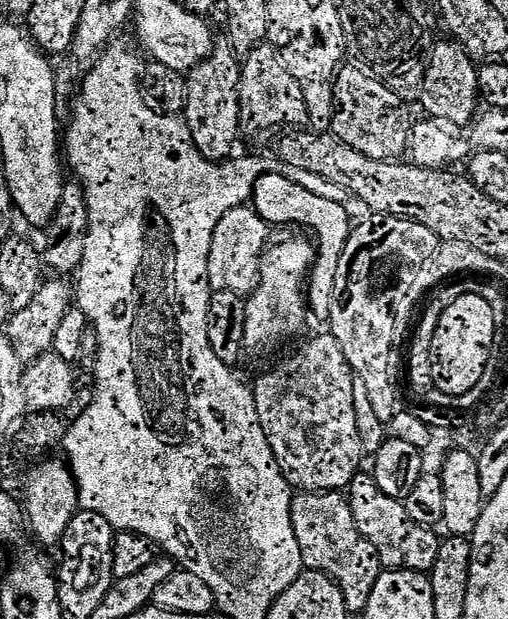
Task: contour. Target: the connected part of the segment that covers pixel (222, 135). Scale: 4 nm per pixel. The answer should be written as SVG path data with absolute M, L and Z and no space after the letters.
M213 48L201 65L186 77L186 100L183 120L192 132L192 142L208 161L227 161L236 149L236 140L242 134L240 106L242 104L242 65L231 48Z

